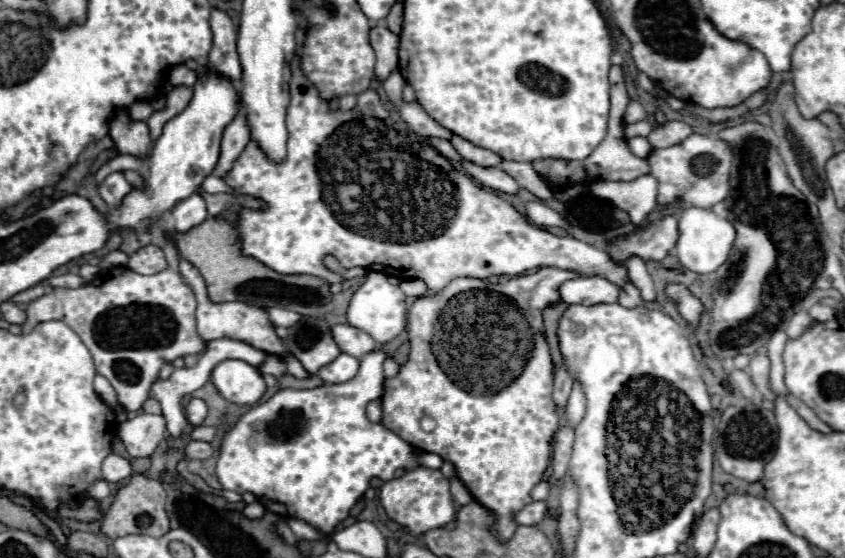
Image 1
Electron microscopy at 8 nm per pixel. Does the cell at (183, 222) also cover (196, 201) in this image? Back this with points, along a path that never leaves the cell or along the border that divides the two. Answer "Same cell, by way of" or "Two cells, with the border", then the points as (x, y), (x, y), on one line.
Same cell, by way of (179, 216)

